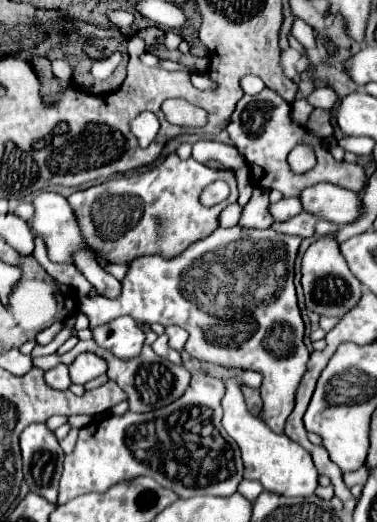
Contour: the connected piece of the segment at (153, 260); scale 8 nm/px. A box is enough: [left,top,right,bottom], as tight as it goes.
[79,227,309,433]

